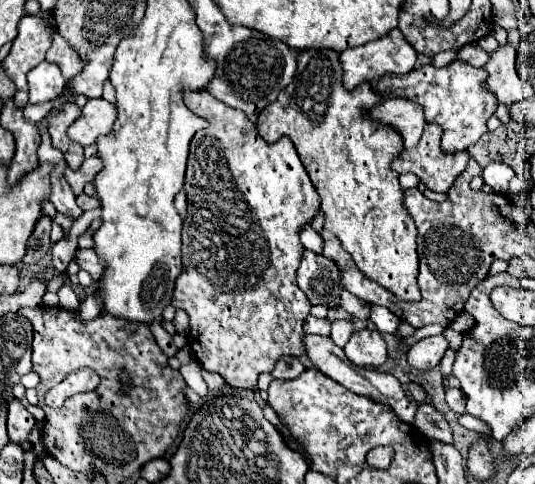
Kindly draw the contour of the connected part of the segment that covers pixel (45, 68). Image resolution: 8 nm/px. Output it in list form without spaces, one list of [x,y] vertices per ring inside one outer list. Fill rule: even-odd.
[[[43,61],[29,71],[27,83],[29,83],[29,103],[45,103],[57,99],[67,81],[63,79],[61,69],[57,65]]]

